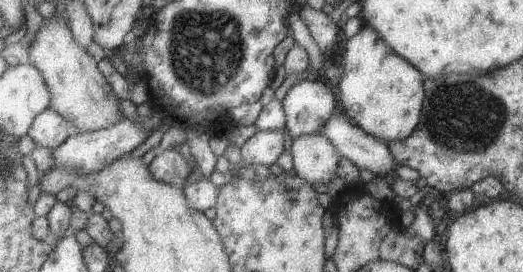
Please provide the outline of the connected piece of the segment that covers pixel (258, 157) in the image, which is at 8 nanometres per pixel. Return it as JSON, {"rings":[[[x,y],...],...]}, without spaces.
{"rings":[[[257,130],[240,146],[242,162],[239,166],[233,166],[233,170],[247,163],[269,166],[283,150],[283,130]]]}

